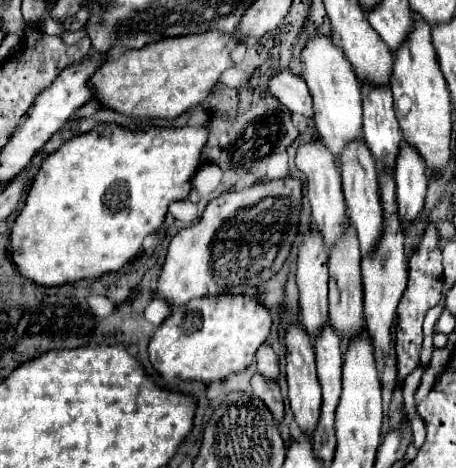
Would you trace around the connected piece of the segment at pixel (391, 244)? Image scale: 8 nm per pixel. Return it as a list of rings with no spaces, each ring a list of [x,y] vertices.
[[[380,173],[380,195],[384,203],[384,237],[376,253],[362,259],[362,285],[364,285],[364,317],[366,317],[366,331],[370,337],[370,343],[378,355],[378,359],[384,359],[384,355],[390,351],[390,327],[394,323],[398,301],[406,289],[408,271],[406,271],[406,259],[404,259],[404,231],[396,217],[396,185],[394,179]]]

